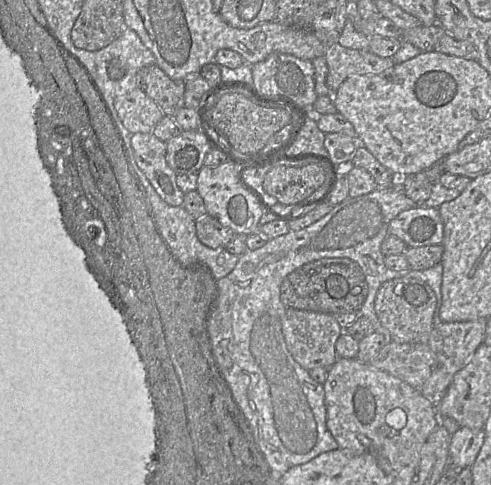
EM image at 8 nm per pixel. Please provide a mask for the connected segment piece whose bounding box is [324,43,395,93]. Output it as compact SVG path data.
M339 43L328 46L325 55L328 66L326 85L335 93L351 75L379 75L395 66L392 58L383 58L370 51L348 49Z

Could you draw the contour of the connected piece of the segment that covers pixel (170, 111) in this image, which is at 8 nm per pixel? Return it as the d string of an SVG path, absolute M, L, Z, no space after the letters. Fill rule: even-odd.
M156 64L151 65L145 93L157 103L164 115L173 117L184 107L184 90L184 80L174 80Z

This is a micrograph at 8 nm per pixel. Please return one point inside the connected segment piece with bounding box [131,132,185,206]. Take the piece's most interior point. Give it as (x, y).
(149, 152)

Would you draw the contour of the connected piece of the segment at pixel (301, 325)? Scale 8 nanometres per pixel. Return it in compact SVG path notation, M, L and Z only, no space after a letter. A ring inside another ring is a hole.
M287 307L282 317L282 333L295 361L306 370L316 367L329 369L338 359L336 342L344 332L330 314Z

